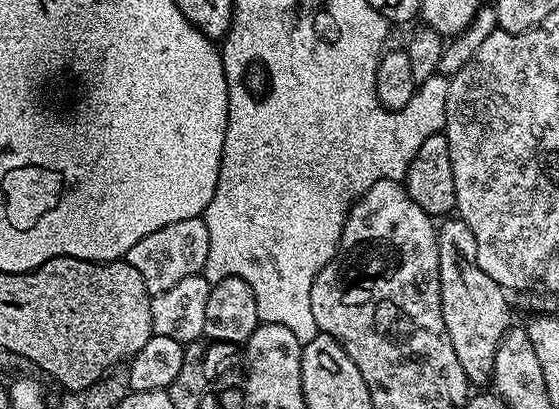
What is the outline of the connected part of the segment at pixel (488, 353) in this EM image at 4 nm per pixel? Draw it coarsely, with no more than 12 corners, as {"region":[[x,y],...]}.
{"region":[[460,217],[437,227],[443,325],[470,384],[493,378],[510,296]]}

